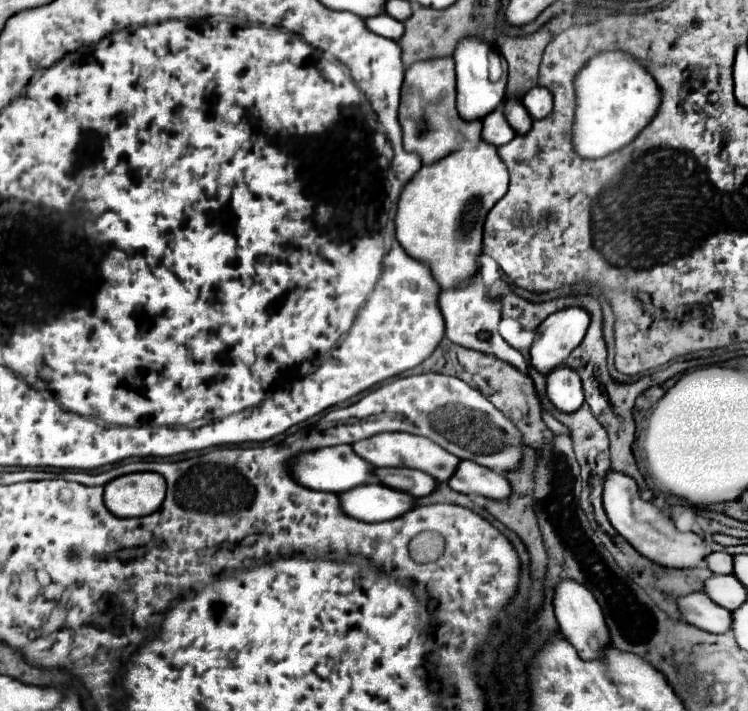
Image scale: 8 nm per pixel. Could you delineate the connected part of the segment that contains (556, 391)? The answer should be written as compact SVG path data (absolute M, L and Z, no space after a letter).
M556 368L554 374L548 376L548 388L546 388L548 400L554 404L560 412L576 412L584 402L582 382L578 374L570 368Z

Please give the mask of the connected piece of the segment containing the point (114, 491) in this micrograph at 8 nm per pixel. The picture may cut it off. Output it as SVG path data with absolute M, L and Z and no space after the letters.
M156 472L124 474L104 486L104 504L114 516L134 518L156 512L166 494L166 482Z

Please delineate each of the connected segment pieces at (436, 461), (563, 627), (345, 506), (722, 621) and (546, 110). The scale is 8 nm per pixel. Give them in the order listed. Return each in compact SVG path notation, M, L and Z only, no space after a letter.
M382 432L382 434L376 434L376 436L368 438L368 440L360 440L360 442L352 444L352 450L374 468L382 468L382 466L416 468L416 470L422 470L422 472L430 474L438 482L446 482L454 474L456 464L460 462L460 458L446 452L444 448L434 444L432 440L428 440L424 436L416 436L416 434L406 434L406 432Z
M560 580L556 586L554 586L554 600L552 600L552 606L554 606L554 614L556 614L556 620L558 620L558 626L560 626L560 632L570 640L570 644L578 650L580 658L584 660L592 660L594 658L594 650L588 646L588 638L590 636L598 636L602 640L610 640L608 638L608 630L604 626L604 616L600 614L600 606L596 602L596 598L592 598L590 590L584 588L580 582L574 582L574 580Z
M368 482L338 494L340 508L350 518L362 522L384 522L398 518L414 508L414 498L400 490L392 490L378 482Z
M692 592L678 598L678 610L684 622L706 630L706 632L728 632L732 624L732 616L722 606L716 606L704 592Z
M536 86L536 88L532 88L530 92L524 94L522 104L534 120L540 120L540 118L546 118L552 112L552 94L546 88Z

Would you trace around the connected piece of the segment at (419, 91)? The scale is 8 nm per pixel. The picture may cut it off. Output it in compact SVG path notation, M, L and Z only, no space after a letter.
M436 58L416 62L406 70L402 100L398 120L403 131L403 147L406 152L416 152L422 158L422 166L416 178L404 186L398 200L396 214L396 240L412 258L430 266L434 280L440 286L440 292L452 290L472 278L478 270L478 256L482 254L482 232L484 220L490 208L506 194L508 190L508 170L500 160L494 146L488 146L481 137L482 120L466 122L456 114L456 82L452 78L452 58Z

